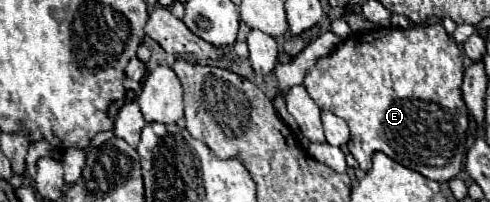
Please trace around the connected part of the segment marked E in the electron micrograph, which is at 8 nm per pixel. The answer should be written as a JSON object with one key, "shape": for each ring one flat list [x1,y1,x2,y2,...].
{"shape":[[430,19,414,29,376,29,344,39,332,53,320,57,306,73,302,87,322,111,342,117,350,127,350,153,362,171,372,169,372,153,382,151,390,159,446,183,462,169,468,149,468,111,462,99,464,53,444,31,442,21]]}

